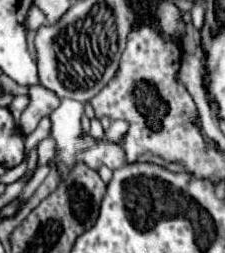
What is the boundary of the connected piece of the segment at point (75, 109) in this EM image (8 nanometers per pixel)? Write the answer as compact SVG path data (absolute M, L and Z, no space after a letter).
M63 98L61 106L49 114L53 128L51 128L51 136L57 140L57 158L53 160L53 164L61 170L61 176L65 178L69 174L69 170L77 164L77 162L85 162L89 164L93 170L99 170L103 164L107 164L111 170L125 166L125 156L121 156L121 146L119 142L103 142L103 140L95 140L91 136L81 136L81 116L85 112L83 102L71 100L71 98Z

